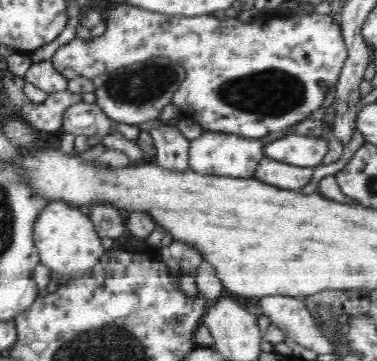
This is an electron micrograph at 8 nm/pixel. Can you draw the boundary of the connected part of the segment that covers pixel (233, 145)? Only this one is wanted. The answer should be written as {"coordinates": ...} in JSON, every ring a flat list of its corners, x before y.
{"coordinates":[[204,132,200,138,190,142,188,164,190,170,215,177,252,178,259,162,265,157,261,139,242,138,228,133]]}

